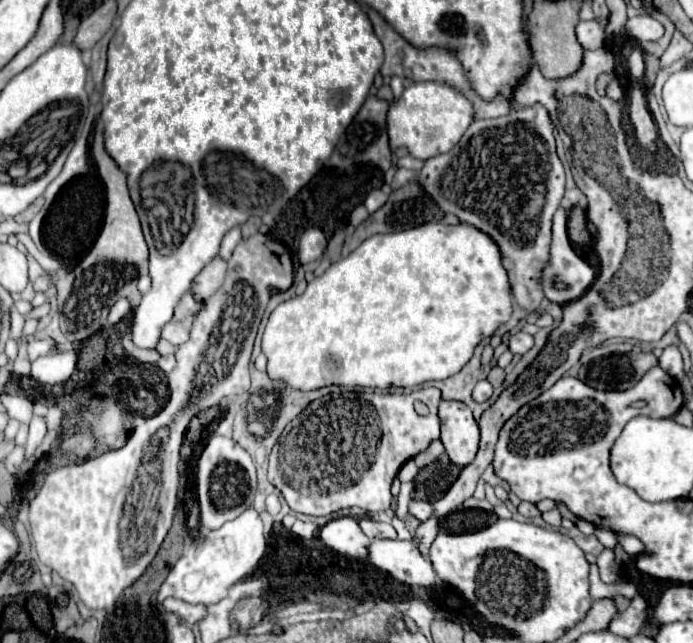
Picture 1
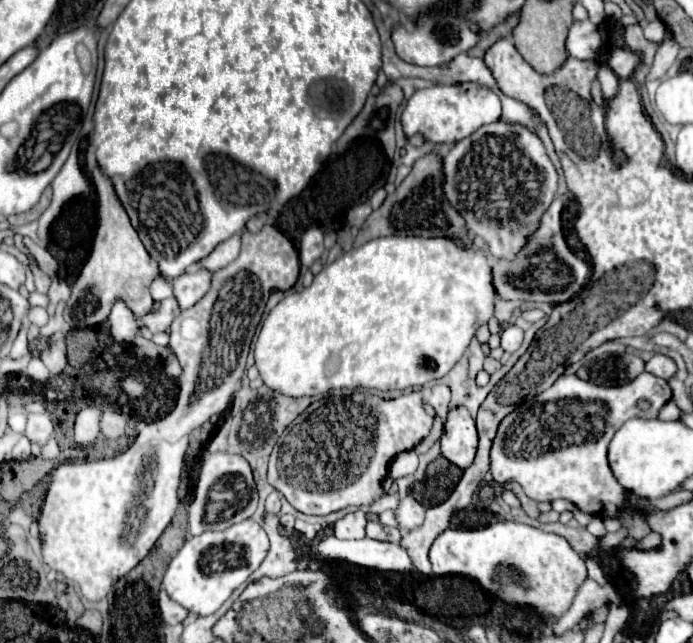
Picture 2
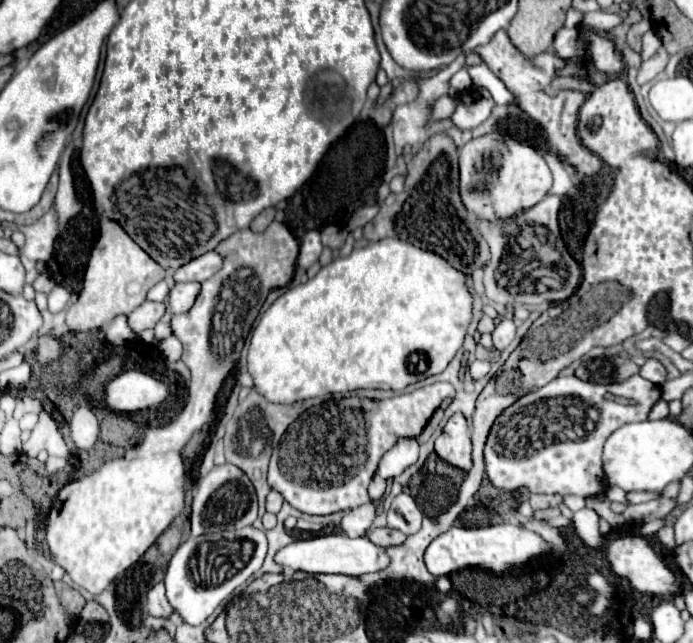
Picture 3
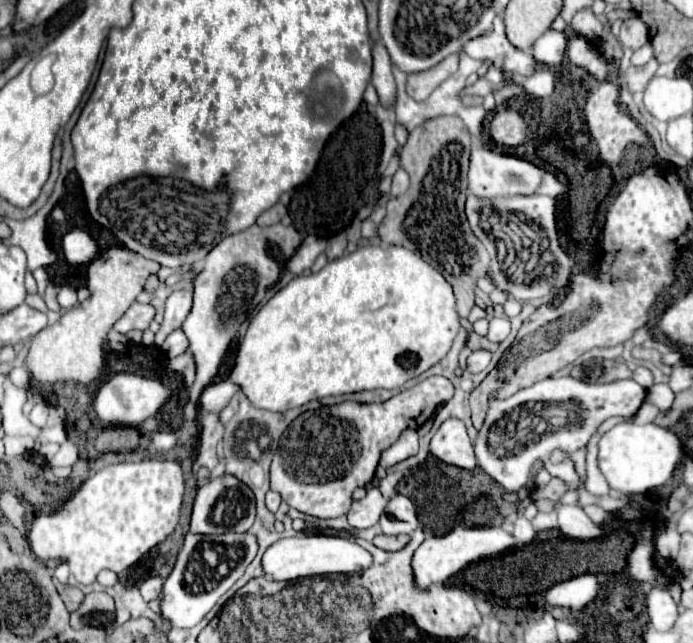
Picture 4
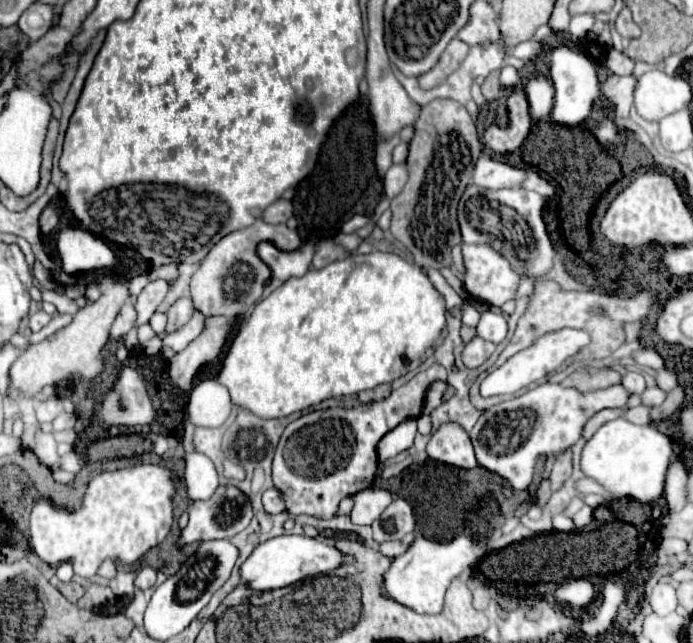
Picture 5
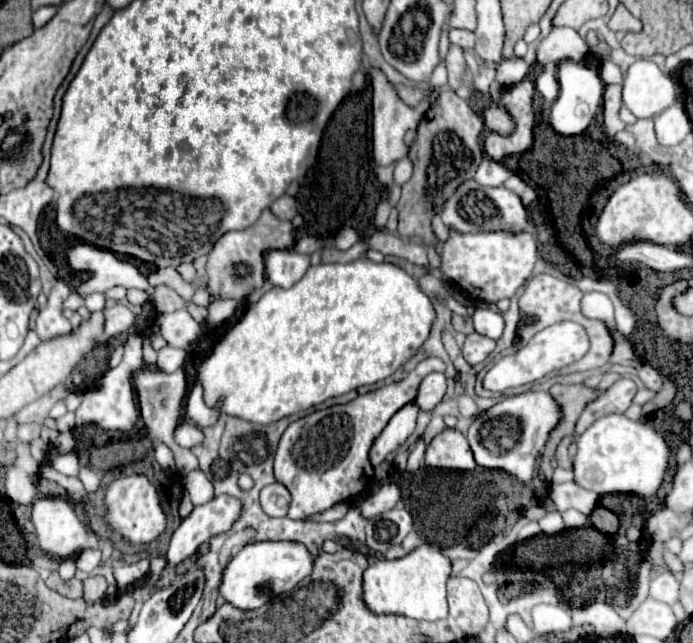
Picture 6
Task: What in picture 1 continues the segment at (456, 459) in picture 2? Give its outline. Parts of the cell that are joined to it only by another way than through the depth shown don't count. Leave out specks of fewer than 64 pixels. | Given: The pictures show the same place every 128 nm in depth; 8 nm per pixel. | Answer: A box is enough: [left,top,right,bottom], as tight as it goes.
[440,402,478,466]

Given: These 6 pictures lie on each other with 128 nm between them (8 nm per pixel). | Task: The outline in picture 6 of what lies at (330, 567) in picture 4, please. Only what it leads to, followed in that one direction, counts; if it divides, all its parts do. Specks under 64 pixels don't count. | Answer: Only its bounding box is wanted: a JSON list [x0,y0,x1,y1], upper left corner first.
[218,542,314,610]

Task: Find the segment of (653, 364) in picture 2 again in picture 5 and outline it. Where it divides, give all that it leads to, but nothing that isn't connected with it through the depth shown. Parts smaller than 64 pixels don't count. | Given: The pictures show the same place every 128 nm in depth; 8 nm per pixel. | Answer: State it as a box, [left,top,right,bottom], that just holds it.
[622,372,646,396]

